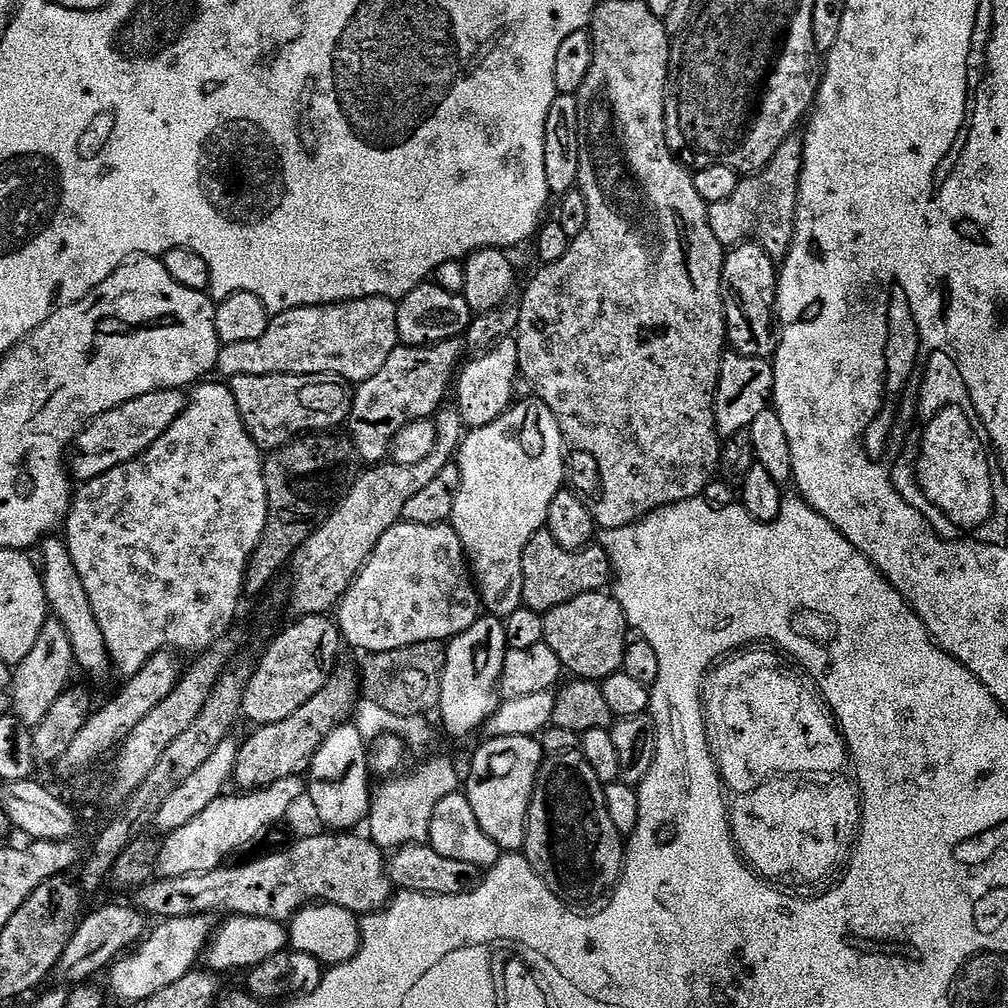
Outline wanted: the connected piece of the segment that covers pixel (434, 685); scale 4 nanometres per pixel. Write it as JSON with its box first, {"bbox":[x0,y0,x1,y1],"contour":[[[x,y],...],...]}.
{"bbox":[360,641,447,717],"contour":[[[443,641],[415,644],[394,651],[369,653],[360,673],[363,699],[381,706],[382,710],[400,717],[419,717],[439,707],[441,680],[447,647]]]}

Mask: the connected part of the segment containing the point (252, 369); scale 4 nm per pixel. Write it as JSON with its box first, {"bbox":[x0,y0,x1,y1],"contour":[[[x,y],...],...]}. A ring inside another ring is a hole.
{"bbox":[216,296,398,386],"contour":[[[381,296],[368,300],[347,300],[344,304],[322,304],[317,308],[295,308],[289,312],[273,315],[268,321],[268,329],[256,341],[225,344],[220,349],[216,366],[224,378],[234,376],[319,376],[339,378],[341,381],[353,380],[358,386],[364,380],[374,378],[386,358],[398,347],[397,301]]]}

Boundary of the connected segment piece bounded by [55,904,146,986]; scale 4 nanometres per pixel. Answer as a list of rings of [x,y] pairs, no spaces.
[[[120,904],[100,908],[97,912],[90,913],[89,916],[87,913],[78,925],[79,931],[66,946],[60,963],[56,965],[55,975],[69,980],[72,986],[91,981],[95,972],[102,971],[103,973],[117,957],[127,953],[133,946],[139,945],[146,935],[143,919],[145,920],[145,917],[135,907],[123,908]]]

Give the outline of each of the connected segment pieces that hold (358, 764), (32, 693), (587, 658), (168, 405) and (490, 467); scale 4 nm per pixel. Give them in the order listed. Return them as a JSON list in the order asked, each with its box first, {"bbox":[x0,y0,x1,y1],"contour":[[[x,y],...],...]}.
[{"bbox":[306,722,370,830],"contour":[[[349,722],[335,728],[322,742],[314,754],[312,765],[306,773],[306,796],[316,807],[320,820],[328,830],[352,830],[356,823],[363,821],[370,811],[370,788],[368,792],[369,745],[362,734]]]},{"bbox":[10,618,74,726],"contour":[[[49,618],[42,626],[42,634],[38,634],[38,642],[34,642],[34,650],[30,650],[30,654],[26,654],[26,658],[22,658],[22,662],[14,668],[10,704],[21,725],[35,726],[42,722],[54,702],[69,687],[67,684],[72,676],[72,668],[74,661],[70,638],[59,620]]]},{"bbox":[543,590,630,682],"contour":[[[593,590],[561,604],[543,615],[544,639],[560,660],[561,667],[586,682],[602,682],[621,671],[625,642],[630,634],[625,612],[613,595]]]},{"bbox":[70,386,184,482],"contour":[[[169,386],[161,392],[142,394],[142,398],[134,398],[94,418],[84,426],[83,432],[74,441],[74,451],[70,456],[71,475],[77,481],[87,482],[126,462],[140,459],[140,455],[150,446],[154,446],[154,442],[158,442],[158,438],[162,438],[162,434],[166,434],[166,430],[170,430],[170,426],[174,426],[177,418],[184,413],[184,395],[183,391]]]},{"bbox":[450,402,566,618],"contour":[[[516,402],[490,426],[471,429],[465,435],[458,463],[460,489],[450,523],[464,547],[483,611],[507,618],[524,603],[522,554],[526,542],[547,525],[550,502],[566,484],[564,439],[546,405]]]}]

